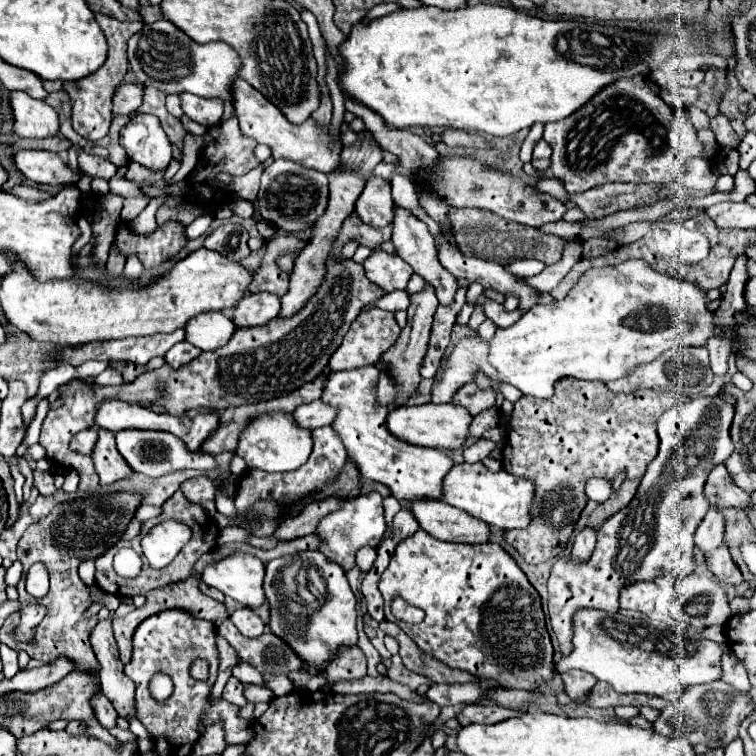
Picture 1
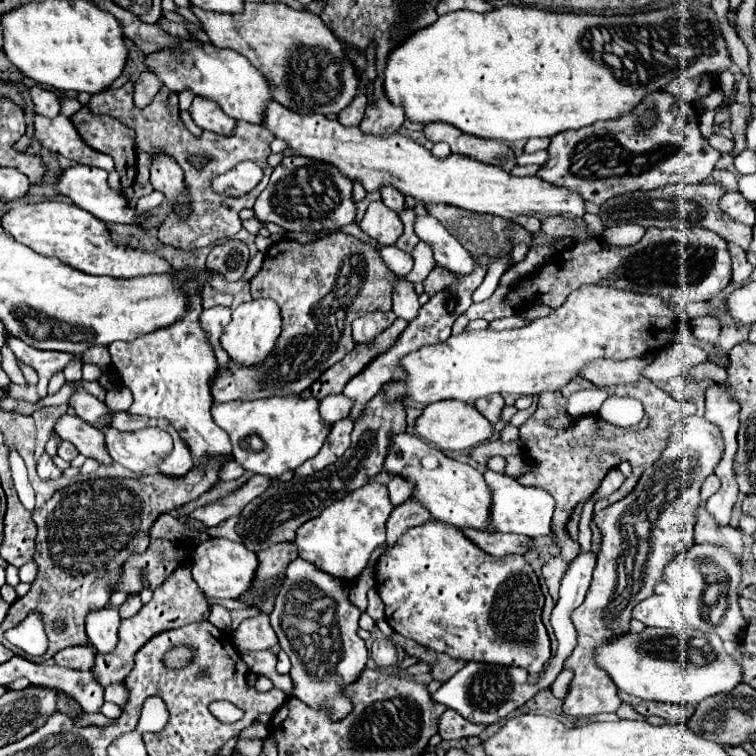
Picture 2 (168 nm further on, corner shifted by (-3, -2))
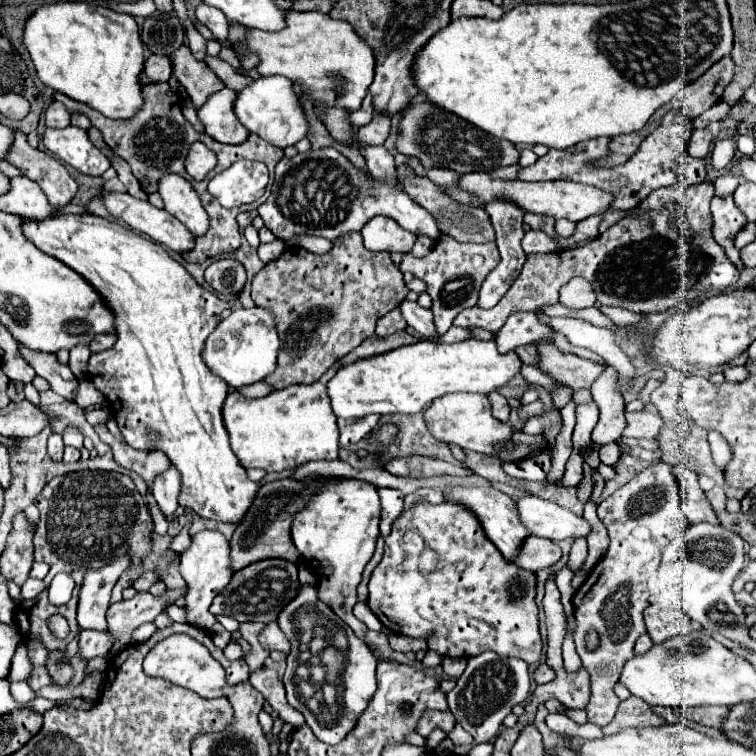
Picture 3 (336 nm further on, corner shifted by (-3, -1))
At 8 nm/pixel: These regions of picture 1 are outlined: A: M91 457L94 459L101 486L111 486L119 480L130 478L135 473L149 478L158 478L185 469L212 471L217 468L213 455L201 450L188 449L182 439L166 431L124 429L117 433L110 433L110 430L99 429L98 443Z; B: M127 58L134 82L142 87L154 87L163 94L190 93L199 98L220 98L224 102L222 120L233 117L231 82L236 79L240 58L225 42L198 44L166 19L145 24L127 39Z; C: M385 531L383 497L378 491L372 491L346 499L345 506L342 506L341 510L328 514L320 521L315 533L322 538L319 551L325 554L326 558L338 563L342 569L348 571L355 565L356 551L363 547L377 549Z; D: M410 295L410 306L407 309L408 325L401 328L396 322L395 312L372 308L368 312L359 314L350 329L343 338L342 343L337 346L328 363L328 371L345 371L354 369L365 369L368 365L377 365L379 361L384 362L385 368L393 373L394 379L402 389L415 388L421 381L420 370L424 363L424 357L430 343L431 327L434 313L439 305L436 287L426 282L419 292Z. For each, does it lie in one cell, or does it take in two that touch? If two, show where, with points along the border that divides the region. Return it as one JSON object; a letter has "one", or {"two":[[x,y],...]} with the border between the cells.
{"A":{"two":[[115,433],[116,449],[134,473]]},"B":"one","C":"one","D":{"two":[[401,328],[397,339],[382,355],[383,359]]}}

